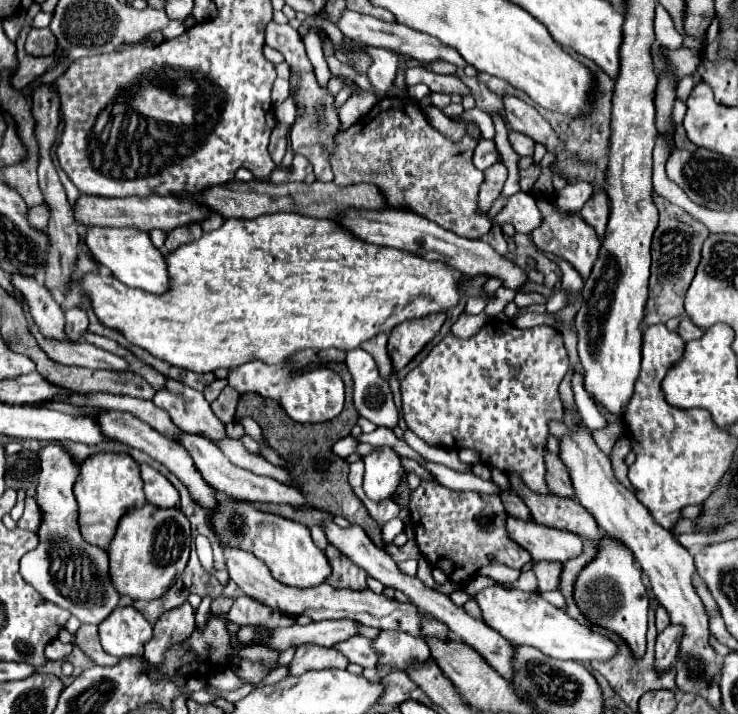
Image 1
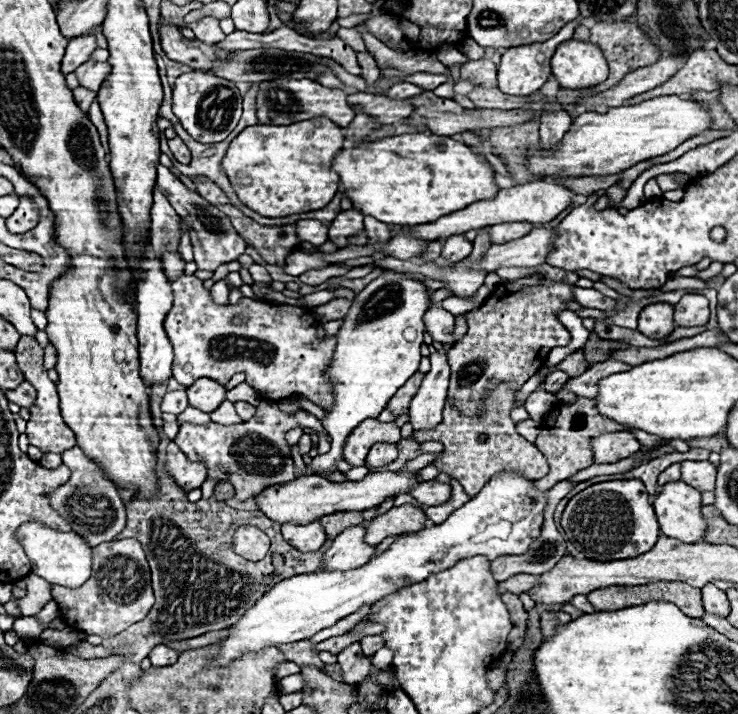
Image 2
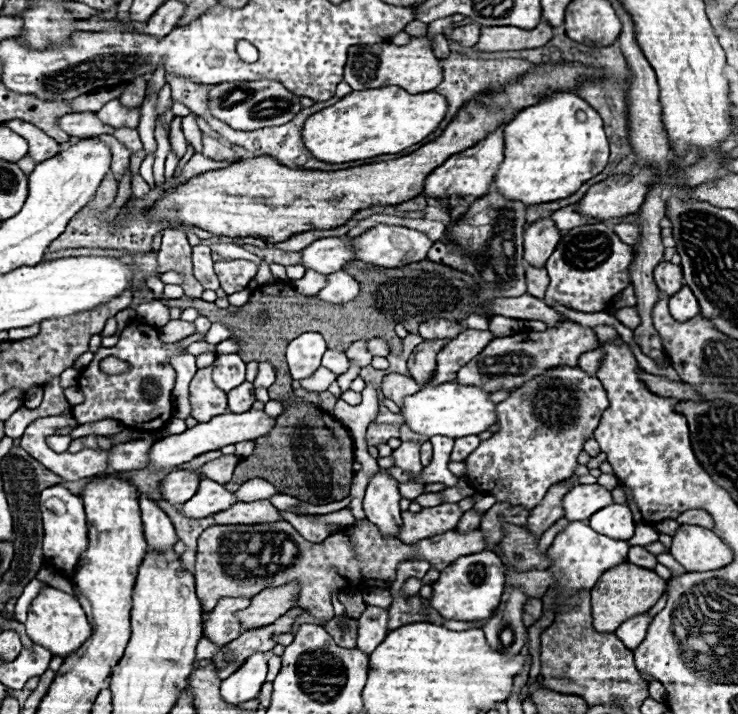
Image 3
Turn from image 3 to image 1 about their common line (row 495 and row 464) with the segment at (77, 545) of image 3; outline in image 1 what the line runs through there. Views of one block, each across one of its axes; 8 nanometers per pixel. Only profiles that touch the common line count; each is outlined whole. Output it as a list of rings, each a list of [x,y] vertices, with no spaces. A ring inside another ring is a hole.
[[[48,444],[46,448],[40,450],[40,466],[42,466],[42,472],[40,472],[40,482],[38,482],[38,490],[36,490],[36,502],[44,514],[42,524],[38,528],[40,544],[22,556],[20,574],[46,600],[50,600],[58,606],[64,606],[82,624],[100,624],[116,608],[120,596],[108,578],[108,554],[106,554],[106,550],[84,542],[80,536],[80,530],[78,530],[78,506],[76,506],[76,500],[72,494],[78,466],[72,462],[68,452],[64,448],[60,448],[58,444]]]

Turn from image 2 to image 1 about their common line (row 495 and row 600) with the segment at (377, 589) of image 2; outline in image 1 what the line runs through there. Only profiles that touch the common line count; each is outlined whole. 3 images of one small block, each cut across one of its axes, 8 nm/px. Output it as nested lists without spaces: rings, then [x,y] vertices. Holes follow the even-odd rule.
[[[494,586],[478,592],[476,602],[482,610],[484,622],[490,628],[498,630],[514,646],[522,646],[522,644],[534,646],[546,656],[558,660],[576,660],[576,662],[592,662],[592,660],[606,662],[612,656],[616,656],[618,646],[610,638],[594,632],[590,626],[576,622],[572,616],[566,614],[566,610],[552,606],[536,592],[504,590],[500,586]]]

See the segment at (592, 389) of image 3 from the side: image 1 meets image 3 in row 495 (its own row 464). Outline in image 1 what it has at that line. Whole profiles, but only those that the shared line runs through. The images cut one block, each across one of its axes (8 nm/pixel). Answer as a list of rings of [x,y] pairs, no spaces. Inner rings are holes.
[[[490,320],[476,336],[468,340],[460,340],[448,334],[414,370],[408,372],[408,376],[400,382],[402,414],[406,426],[428,446],[448,450],[472,448],[482,456],[486,464],[506,474],[518,474],[532,492],[546,496],[550,494],[548,484],[544,484],[544,452],[550,436],[548,422],[564,420],[558,386],[568,368],[570,364],[564,340],[556,328],[534,326],[528,330],[520,330],[512,324]]]

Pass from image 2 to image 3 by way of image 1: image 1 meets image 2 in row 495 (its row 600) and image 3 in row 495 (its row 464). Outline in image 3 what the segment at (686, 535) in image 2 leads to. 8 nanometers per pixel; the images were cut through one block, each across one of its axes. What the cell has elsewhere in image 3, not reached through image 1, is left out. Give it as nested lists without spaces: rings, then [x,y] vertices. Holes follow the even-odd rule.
[[[578,484],[562,500],[564,516],[568,520],[588,520],[608,504],[612,504],[612,496],[600,484]]]

